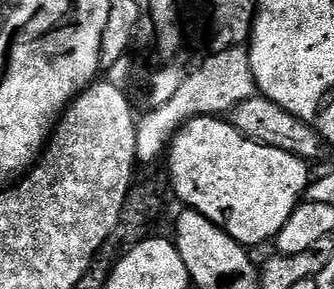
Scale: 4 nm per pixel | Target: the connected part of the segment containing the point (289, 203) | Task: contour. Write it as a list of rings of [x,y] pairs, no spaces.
[[[197,117],[182,125],[167,150],[168,157],[169,177],[180,204],[198,209],[246,247],[272,242],[311,184],[306,162],[247,139],[228,120],[217,117]]]

